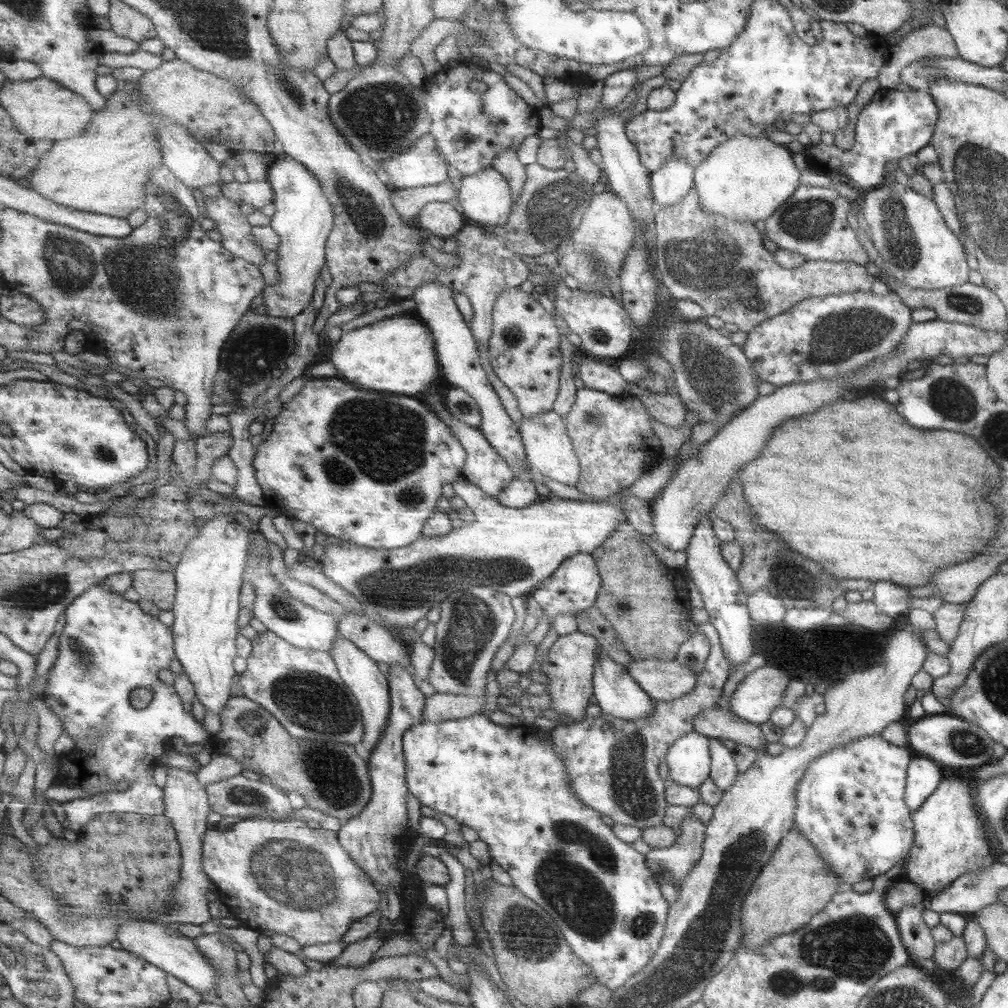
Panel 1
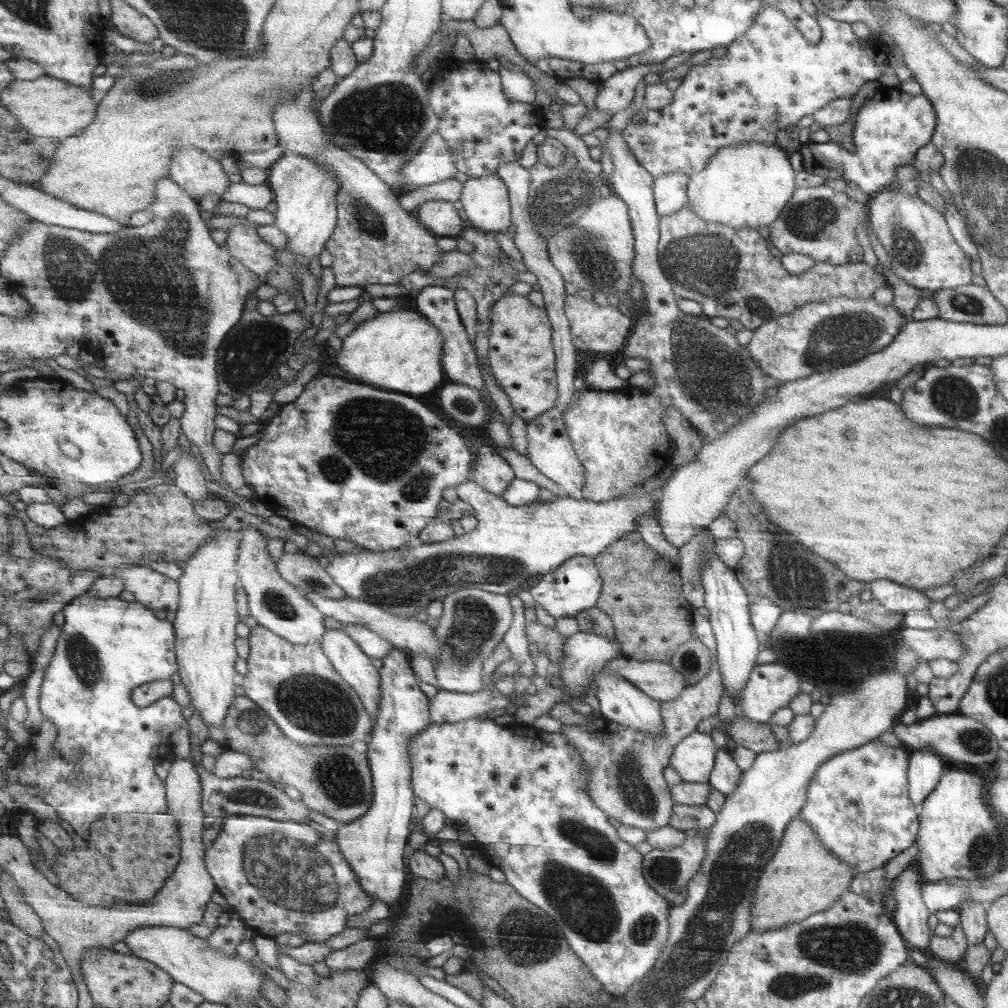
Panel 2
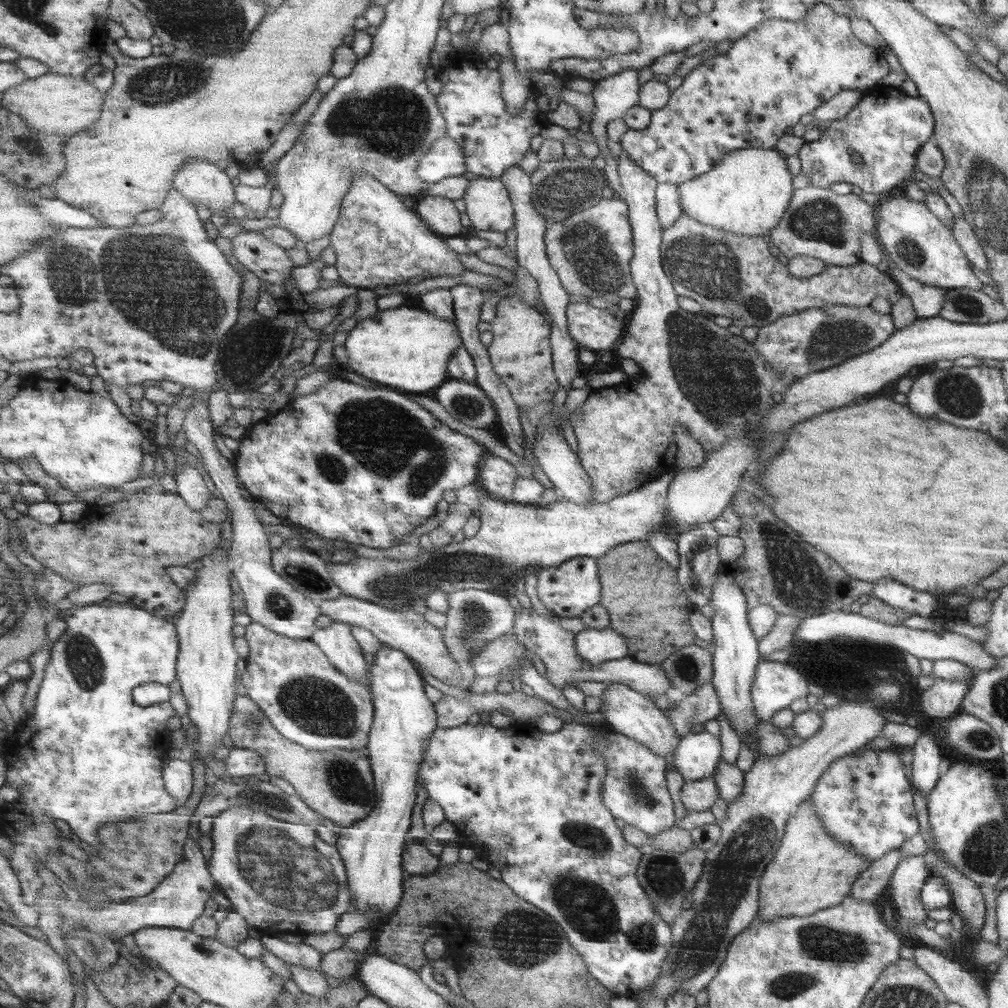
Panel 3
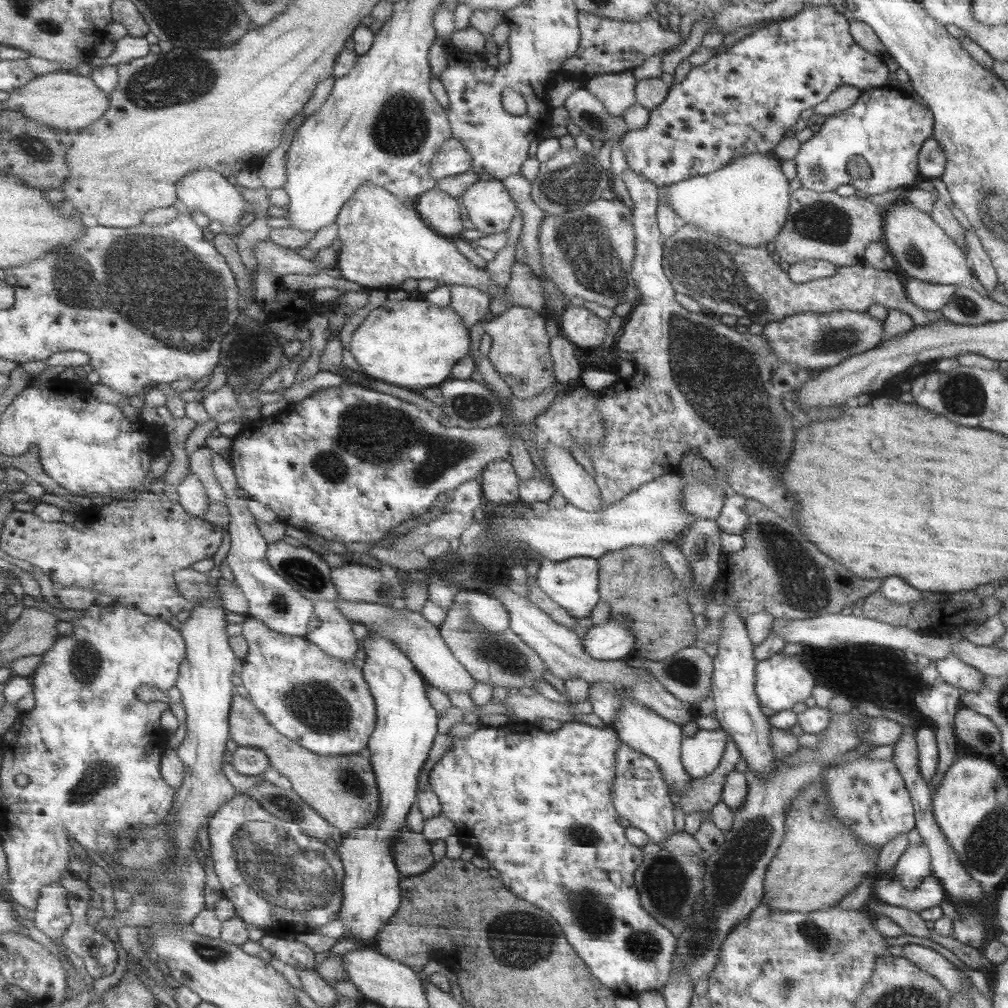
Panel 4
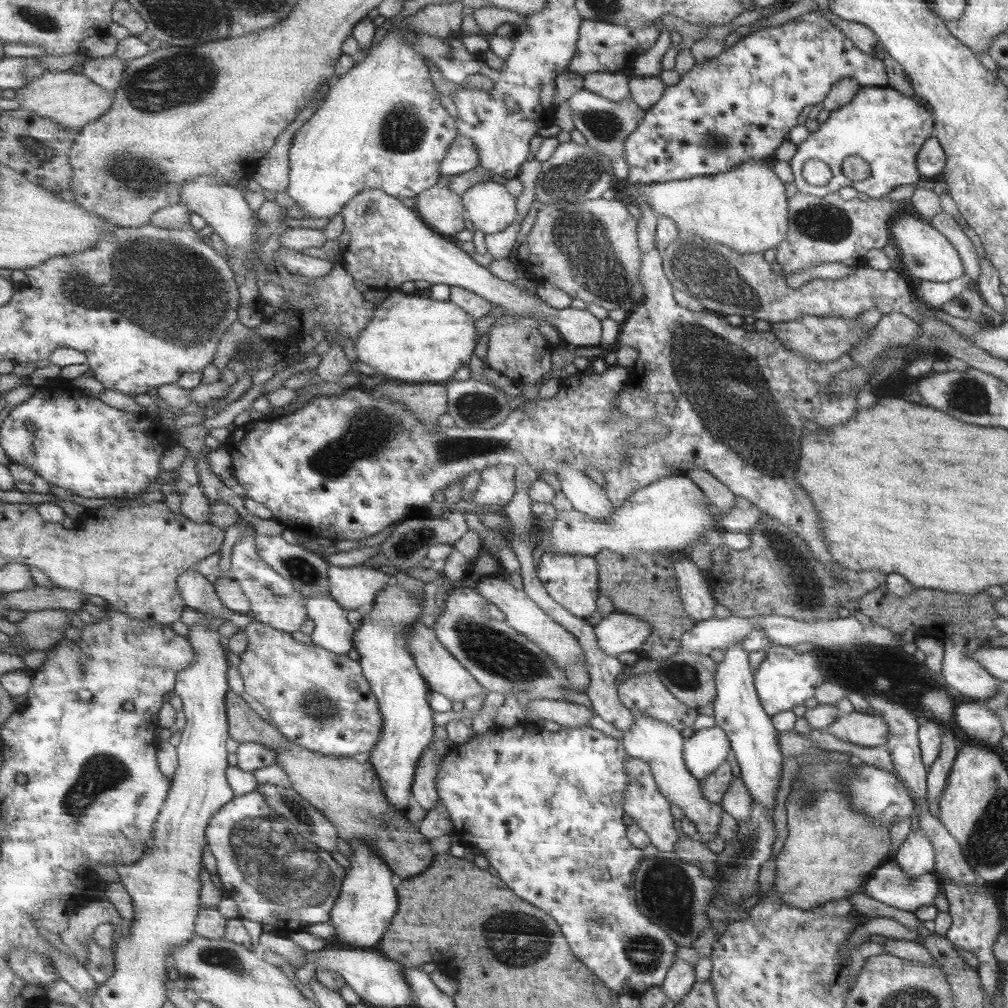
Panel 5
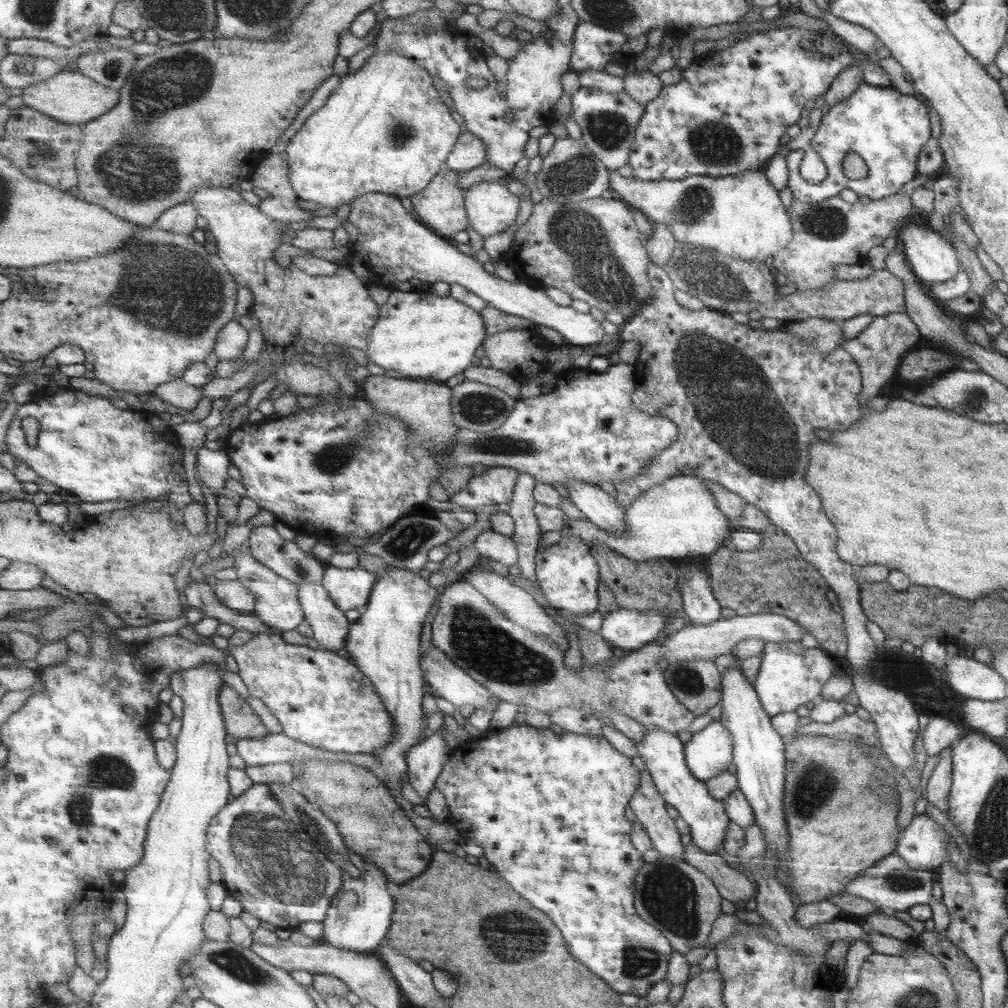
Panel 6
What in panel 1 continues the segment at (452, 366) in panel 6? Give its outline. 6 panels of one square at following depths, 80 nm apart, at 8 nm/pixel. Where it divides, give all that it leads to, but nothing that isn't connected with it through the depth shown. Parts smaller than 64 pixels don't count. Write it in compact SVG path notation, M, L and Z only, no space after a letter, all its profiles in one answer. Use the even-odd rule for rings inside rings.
M417 314L392 316L345 332L342 339L332 348L329 362L338 370L339 378L367 390L415 396L419 392L429 390L435 382L439 384L439 380L443 381L443 368L438 359L438 340L431 327Z

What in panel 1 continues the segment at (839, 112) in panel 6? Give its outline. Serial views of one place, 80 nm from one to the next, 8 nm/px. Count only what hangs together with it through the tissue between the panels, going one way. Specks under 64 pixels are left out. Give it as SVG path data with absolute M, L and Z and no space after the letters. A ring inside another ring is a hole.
M880 88L857 115L851 149L841 150L835 145L820 142L815 145L809 143L804 148L804 162L815 173L828 176L843 174L857 184L855 188L860 192L871 190L885 182L886 162L908 157L929 144L937 113L927 91Z

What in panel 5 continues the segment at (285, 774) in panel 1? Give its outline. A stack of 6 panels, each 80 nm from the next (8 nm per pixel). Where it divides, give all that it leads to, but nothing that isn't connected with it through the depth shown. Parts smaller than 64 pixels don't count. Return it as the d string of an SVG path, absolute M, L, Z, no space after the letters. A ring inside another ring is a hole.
M230 690L226 696L230 735L239 743L260 742L278 752L278 762L293 781L294 789L316 806L336 827L342 840L360 840L368 844L391 867L398 880L413 878L425 872L433 863L436 853L431 842L411 823L405 812L395 808L387 798L382 780L374 764L356 757L333 758L313 752L293 743L273 723L269 723L245 700Z

